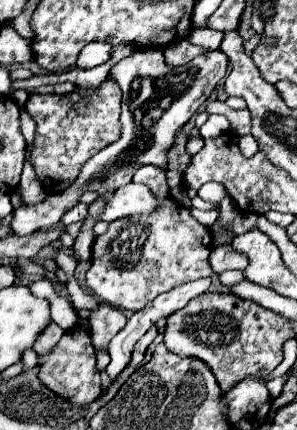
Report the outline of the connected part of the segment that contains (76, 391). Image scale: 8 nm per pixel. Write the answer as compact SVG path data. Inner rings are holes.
M75 324L71 330L67 330L51 352L39 356L37 376L49 390L53 390L57 396L65 398L73 406L91 404L93 400L97 400L101 394L101 378L99 370L95 368L95 350L89 330L81 324Z

